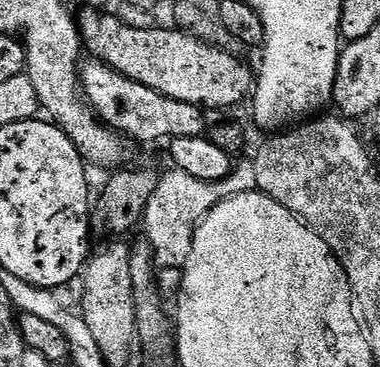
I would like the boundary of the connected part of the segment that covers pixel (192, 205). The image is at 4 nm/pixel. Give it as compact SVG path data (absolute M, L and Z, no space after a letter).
M240 160L232 171L221 181L201 181L199 178L190 177L181 167L160 176L157 189L146 203L146 211L143 214L141 224L145 229L145 241L150 245L158 270L180 270L189 259L193 245L193 237L200 221L214 209L221 201L229 197L239 196L241 193L258 190L257 173L254 160Z

